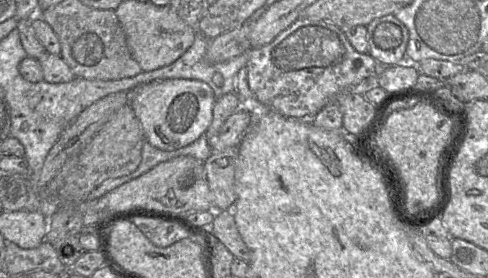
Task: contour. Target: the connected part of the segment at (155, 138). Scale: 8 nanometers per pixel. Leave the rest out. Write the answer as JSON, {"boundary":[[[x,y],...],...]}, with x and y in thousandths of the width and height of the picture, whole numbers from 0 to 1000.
{"boundary":[[[338,284],[297,299],[260,327],[262,374],[283,424],[297,507],[332,543],[383,525],[420,482],[434,435],[441,345],[418,295],[385,284]]]}

